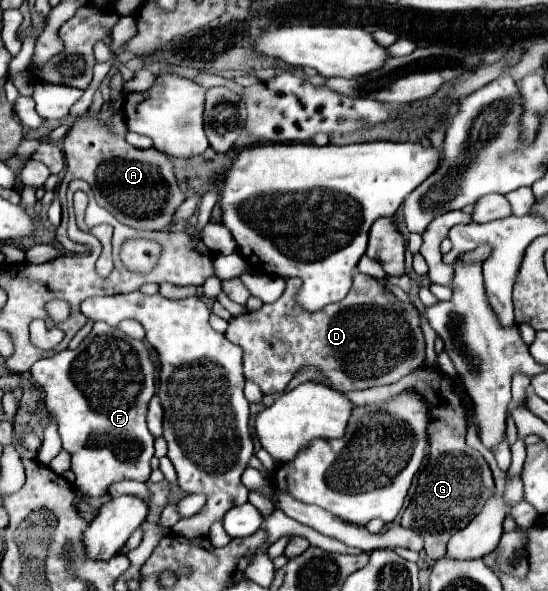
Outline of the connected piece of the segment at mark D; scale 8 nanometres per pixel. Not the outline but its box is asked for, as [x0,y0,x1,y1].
[226,273,424,393]

